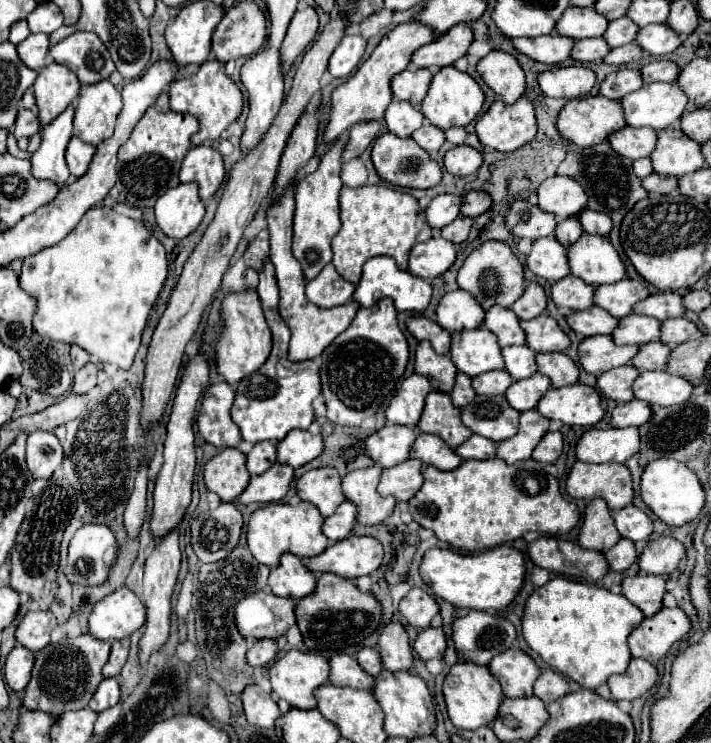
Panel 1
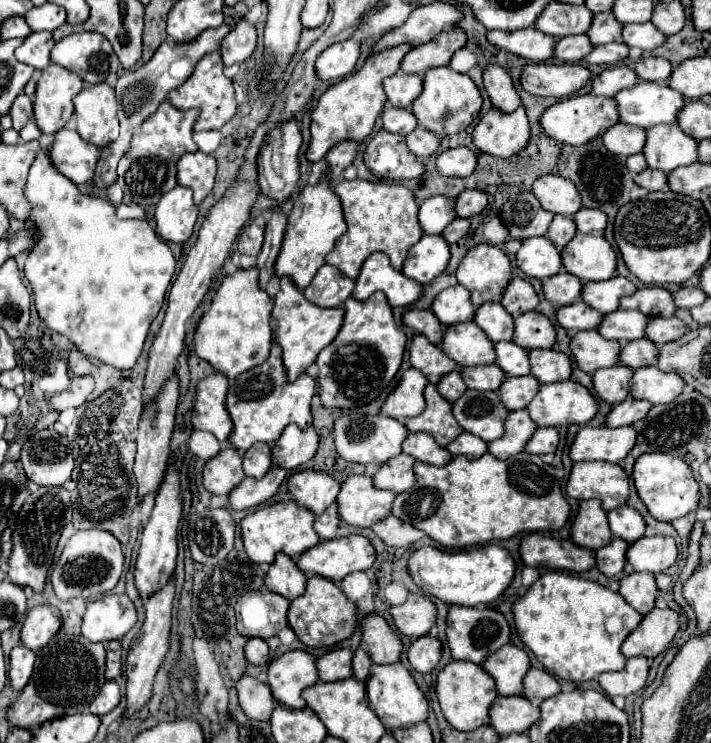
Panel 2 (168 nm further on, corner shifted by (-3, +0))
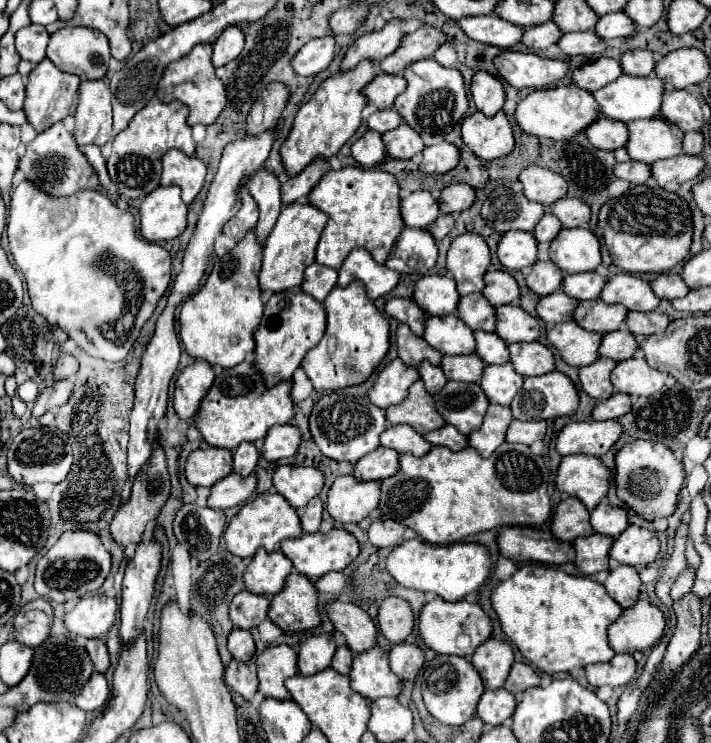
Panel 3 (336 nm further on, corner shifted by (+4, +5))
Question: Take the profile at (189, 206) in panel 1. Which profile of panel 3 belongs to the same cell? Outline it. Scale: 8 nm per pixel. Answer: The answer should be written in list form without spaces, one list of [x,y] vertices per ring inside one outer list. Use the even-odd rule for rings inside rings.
[[[154,188],[140,204],[140,236],[148,242],[178,238],[186,228],[186,210],[180,188]]]

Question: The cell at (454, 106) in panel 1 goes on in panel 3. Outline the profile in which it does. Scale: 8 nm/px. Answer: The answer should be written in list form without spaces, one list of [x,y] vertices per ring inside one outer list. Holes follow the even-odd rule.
[[[418,60],[416,64],[410,64],[404,70],[404,80],[408,82],[406,90],[394,100],[394,108],[400,112],[400,116],[406,120],[410,128],[414,128],[418,134],[440,134],[446,136],[468,112],[468,96],[464,88],[464,78],[456,68],[444,68],[436,60]]]

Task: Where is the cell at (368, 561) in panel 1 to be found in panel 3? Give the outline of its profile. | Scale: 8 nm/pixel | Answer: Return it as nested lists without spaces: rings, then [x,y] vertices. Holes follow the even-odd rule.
[[[334,528],[328,534],[316,532],[316,534],[302,534],[300,538],[284,540],[280,550],[292,560],[296,572],[300,572],[302,576],[306,576],[310,580],[318,580],[320,576],[324,576],[324,574],[328,574],[332,570],[344,570],[360,554],[358,540],[350,532],[346,532],[342,528]]]

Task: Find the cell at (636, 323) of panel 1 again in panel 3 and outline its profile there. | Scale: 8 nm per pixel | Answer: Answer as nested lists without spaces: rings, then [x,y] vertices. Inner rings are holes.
[[[586,300],[580,302],[574,310],[572,320],[590,332],[614,332],[614,330],[598,330],[598,328],[622,328],[628,310],[620,304],[604,304],[602,300]]]

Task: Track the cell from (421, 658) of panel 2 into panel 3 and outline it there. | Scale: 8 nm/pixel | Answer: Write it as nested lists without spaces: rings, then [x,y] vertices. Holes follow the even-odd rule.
[[[402,642],[390,650],[390,668],[402,680],[414,680],[424,666],[424,652],[412,642]]]

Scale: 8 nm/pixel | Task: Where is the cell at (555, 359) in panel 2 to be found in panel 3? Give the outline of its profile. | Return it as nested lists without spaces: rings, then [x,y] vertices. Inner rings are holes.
[[[516,342],[508,344],[510,364],[520,376],[536,376],[532,372],[552,372],[554,354],[548,346],[540,342]]]

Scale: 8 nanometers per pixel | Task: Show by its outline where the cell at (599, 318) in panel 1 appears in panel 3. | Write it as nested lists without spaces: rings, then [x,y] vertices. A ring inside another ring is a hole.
[[[562,290],[552,292],[550,296],[542,296],[536,304],[536,314],[546,322],[546,324],[558,324],[558,322],[568,322],[572,320],[572,314],[576,310],[578,302],[572,300],[568,294]]]

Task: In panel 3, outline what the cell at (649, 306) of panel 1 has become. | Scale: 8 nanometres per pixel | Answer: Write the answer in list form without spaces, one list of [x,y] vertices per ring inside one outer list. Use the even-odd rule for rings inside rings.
[[[614,274],[608,278],[608,284],[604,284],[600,300],[606,304],[622,304],[628,310],[648,312],[656,310],[660,304],[660,298],[652,292],[650,284],[634,274]]]

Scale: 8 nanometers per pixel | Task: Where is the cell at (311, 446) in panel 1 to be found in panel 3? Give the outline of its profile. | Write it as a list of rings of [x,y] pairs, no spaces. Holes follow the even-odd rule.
[[[292,424],[272,426],[262,444],[262,456],[268,462],[276,462],[280,458],[290,458],[296,454],[300,446],[300,432]]]

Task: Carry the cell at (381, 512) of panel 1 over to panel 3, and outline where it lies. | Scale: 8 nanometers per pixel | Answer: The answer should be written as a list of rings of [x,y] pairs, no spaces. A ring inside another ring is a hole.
[[[340,476],[328,490],[326,510],[338,522],[360,522],[380,502],[378,482],[358,482],[354,476]]]

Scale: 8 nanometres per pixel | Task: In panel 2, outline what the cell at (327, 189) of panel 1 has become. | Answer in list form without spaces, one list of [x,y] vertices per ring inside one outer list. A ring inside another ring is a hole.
[[[329,169],[321,175],[319,183],[305,185],[301,189],[297,201],[299,201],[299,207],[291,209],[291,215],[287,221],[283,247],[281,247],[281,253],[279,253],[277,263],[275,263],[275,275],[277,277],[289,275],[299,289],[305,289],[311,283],[311,279],[315,277],[317,269],[325,263],[327,253],[333,251],[335,243],[345,233],[347,225],[343,219],[341,201],[329,185]]]

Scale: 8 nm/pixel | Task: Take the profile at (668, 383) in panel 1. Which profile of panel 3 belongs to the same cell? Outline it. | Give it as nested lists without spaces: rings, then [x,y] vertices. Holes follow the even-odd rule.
[[[630,358],[616,364],[610,380],[615,392],[630,396],[652,396],[664,386],[666,378],[668,374],[650,368],[644,358]]]

